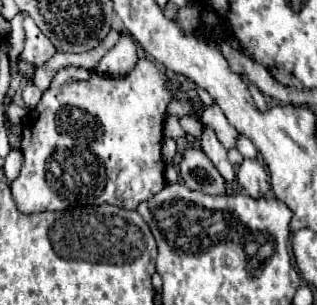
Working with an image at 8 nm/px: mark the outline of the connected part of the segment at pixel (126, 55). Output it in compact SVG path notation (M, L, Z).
M122 34L120 42L98 62L96 72L106 74L106 76L124 76L134 68L138 62L138 52L136 52L136 42Z

